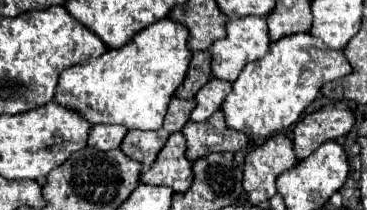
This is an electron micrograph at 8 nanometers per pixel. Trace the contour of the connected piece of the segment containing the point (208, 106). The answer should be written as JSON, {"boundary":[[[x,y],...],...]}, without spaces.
{"boundary":[[[212,78],[208,82],[208,86],[202,86],[202,90],[198,90],[196,108],[192,110],[190,120],[192,122],[204,122],[206,118],[210,118],[220,108],[220,104],[228,92],[230,92],[230,82]]]}

